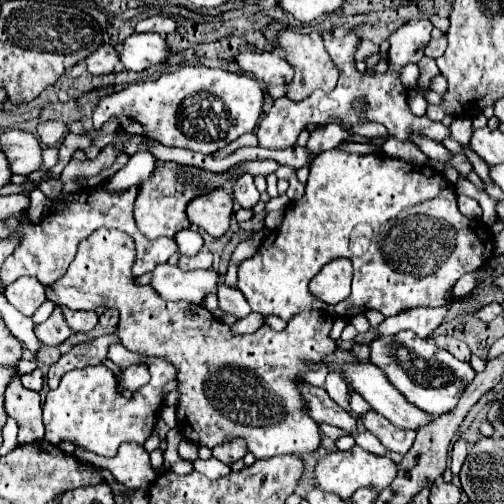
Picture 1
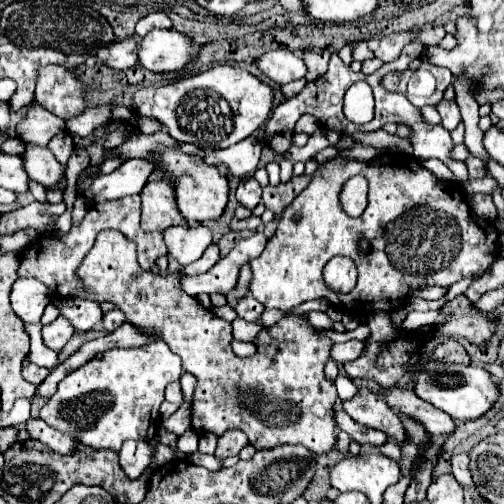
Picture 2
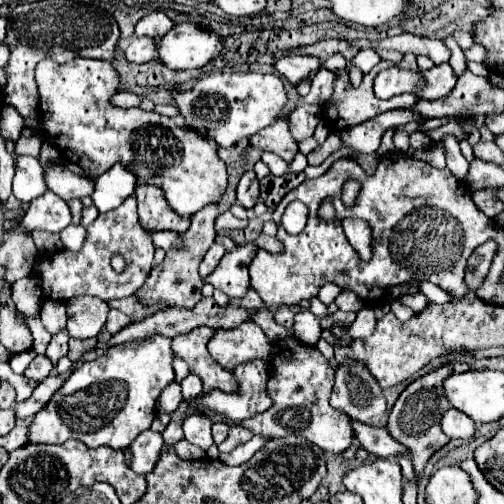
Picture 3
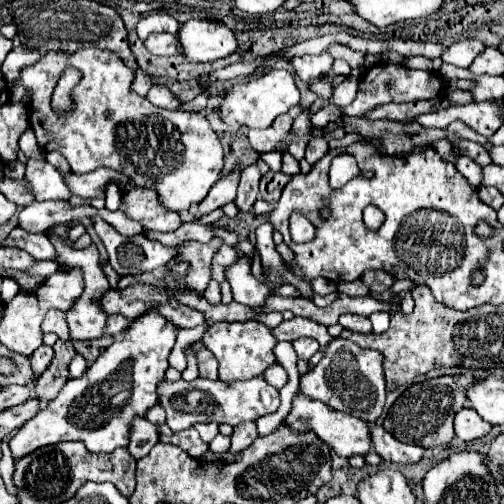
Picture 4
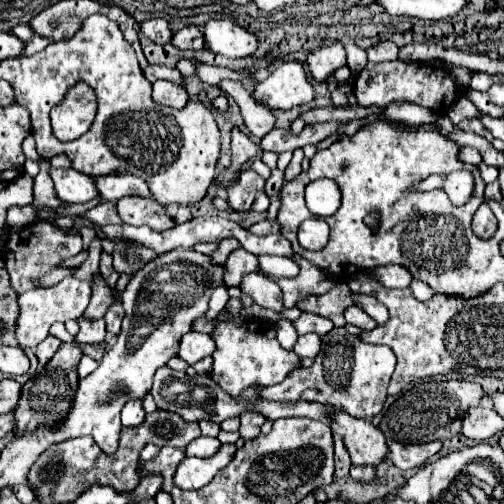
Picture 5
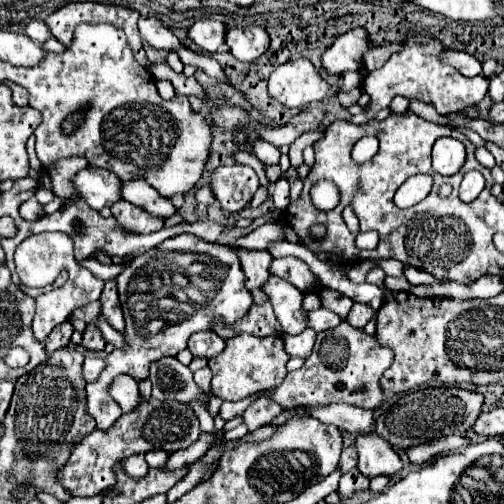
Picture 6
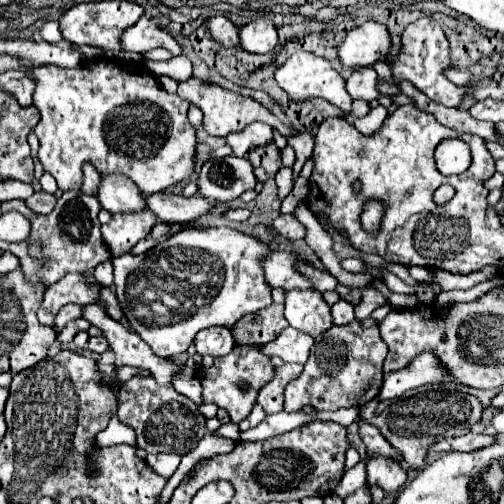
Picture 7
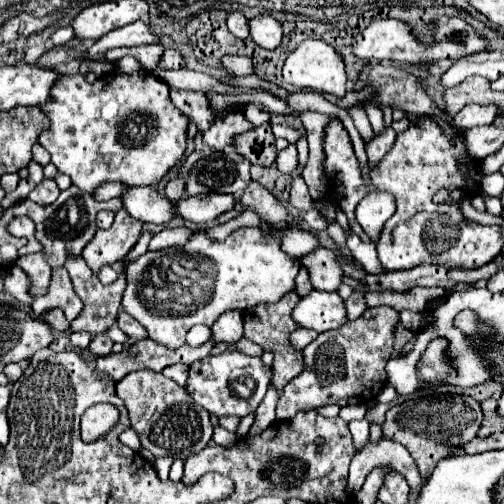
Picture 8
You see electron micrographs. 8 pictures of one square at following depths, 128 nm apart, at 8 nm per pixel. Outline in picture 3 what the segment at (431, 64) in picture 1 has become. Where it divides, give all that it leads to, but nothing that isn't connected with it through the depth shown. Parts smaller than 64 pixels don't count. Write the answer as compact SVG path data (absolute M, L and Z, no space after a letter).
M450 64L434 66L426 72L410 72L392 66L382 70L374 80L374 92L380 100L388 100L396 94L410 93L418 96L418 100L438 100L452 92L456 84L456 76Z

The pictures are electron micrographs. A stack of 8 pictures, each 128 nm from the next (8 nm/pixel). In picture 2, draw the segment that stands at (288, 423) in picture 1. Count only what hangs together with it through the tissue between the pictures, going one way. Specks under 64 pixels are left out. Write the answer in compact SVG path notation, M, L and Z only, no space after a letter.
M102 230L102 232L98 234L98 238L96 238L92 250L84 256L84 260L82 260L82 264L80 264L80 270L76 270L76 276L80 278L82 288L88 292L88 300L112 302L118 310L122 310L122 312L126 314L126 322L134 324L142 334L146 334L146 336L160 336L160 338L168 344L168 348L170 348L174 354L178 354L178 356L182 358L182 368L184 368L186 372L190 372L192 376L196 376L198 382L196 382L196 390L194 390L194 396L192 396L192 430L196 430L198 434L212 432L212 434L216 434L216 436L222 436L226 430L236 428L236 430L242 430L242 432L248 436L250 444L252 444L256 450L268 450L268 448L276 448L276 446L284 446L284 444L302 444L302 446L306 446L306 448L308 448L310 452L314 452L314 454L326 454L326 452L336 444L336 424L334 424L334 418L332 418L332 406L334 406L334 402L336 402L338 396L336 396L334 384L328 382L326 376L324 376L324 364L326 364L328 358L330 358L330 350L332 350L332 344L334 344L334 342L332 342L330 338L326 338L326 336L320 336L318 330L316 330L314 326L310 326L310 322L308 322L306 316L290 314L290 316L282 318L280 322L276 322L272 328L262 328L262 330L258 332L258 336L256 336L256 342L254 342L254 344L256 344L256 354L252 354L252 356L248 356L248 358L238 358L238 356L232 352L232 348L230 348L230 342L232 342L232 324L226 322L226 320L222 320L222 318L218 318L218 316L214 316L210 310L202 308L196 298L186 296L186 294L180 290L180 282L178 282L178 276L180 276L180 274L156 276L156 274L152 274L152 272L142 270L142 268L138 266L138 262L136 262L136 244L134 244L132 240L128 240L122 232L116 232L116 230Z

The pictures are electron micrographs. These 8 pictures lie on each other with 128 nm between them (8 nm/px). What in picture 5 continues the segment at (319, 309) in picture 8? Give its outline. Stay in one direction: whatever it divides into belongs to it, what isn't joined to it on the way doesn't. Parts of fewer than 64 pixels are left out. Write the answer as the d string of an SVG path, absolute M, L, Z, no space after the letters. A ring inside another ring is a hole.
M250 272L240 282L240 290L244 294L248 294L254 300L254 304L258 304L262 308L270 308L270 310L276 310L276 312L284 310L280 286L274 280L270 280L268 276L264 276L264 274ZM280 320L280 322L276 324L276 330L278 330L278 342L280 342L284 348L292 350L294 344L296 344L296 338L298 338L292 322L290 322L290 320Z

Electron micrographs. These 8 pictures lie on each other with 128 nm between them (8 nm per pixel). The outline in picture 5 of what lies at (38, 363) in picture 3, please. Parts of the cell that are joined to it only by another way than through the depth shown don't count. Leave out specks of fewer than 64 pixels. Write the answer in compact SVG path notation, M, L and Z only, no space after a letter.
M48 336L48 338L36 348L36 358L38 358L38 362L40 362L40 364L46 364L46 362L54 356L54 352L58 350L60 344L62 344L62 342L60 342L58 338Z

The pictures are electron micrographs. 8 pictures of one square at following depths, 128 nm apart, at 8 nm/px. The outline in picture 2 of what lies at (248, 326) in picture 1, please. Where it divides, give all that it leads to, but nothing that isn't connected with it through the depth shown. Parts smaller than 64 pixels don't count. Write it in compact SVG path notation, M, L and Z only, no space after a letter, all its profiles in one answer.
M264 310L262 312L262 318L258 320L258 324L262 324L264 328L270 328L272 324L276 324L280 318L284 318L286 314L280 312L280 310Z

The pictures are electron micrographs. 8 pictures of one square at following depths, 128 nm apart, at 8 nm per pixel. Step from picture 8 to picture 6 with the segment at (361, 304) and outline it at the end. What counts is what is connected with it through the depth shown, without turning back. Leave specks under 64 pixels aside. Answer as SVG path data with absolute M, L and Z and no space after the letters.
M318 308L318 310L312 310L308 312L308 328L316 330L316 332L324 332L324 330L330 330L330 328L336 328L340 324L340 318L326 310L326 308Z

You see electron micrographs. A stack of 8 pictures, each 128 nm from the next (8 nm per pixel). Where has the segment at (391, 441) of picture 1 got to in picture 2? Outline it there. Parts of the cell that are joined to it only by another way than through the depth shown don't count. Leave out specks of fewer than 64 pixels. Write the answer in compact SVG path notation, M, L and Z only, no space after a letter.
M360 388L352 400L346 400L342 404L344 410L358 424L388 434L388 438L394 438L398 446L404 446L408 442L408 434L402 422L398 420L398 416L392 414L388 404L384 404L384 400L376 392L370 392L368 388Z

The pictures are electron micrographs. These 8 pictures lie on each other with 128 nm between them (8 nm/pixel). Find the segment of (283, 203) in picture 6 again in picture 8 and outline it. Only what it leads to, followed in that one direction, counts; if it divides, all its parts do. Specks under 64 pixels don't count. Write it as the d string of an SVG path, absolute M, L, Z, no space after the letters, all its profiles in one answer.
M290 144L286 150L278 152L278 158L276 158L276 168L282 172L282 174L292 174L298 166L298 152L296 152L296 146Z

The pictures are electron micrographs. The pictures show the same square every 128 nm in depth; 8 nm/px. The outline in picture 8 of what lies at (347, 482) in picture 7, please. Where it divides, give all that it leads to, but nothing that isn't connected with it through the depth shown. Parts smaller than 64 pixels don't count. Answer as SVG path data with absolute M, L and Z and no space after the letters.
M380 438L376 444L368 444L362 452L354 456L348 476L348 492L356 494L362 488L366 474L380 464L388 464L392 470L400 472L411 489L420 490L422 487L424 481L412 456L400 444L388 438Z

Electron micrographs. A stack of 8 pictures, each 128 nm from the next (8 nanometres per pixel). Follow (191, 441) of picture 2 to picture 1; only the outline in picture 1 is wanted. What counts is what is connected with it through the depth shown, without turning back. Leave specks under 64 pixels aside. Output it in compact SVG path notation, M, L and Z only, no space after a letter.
M182 440L182 442L180 442L180 448L178 448L178 454L180 454L182 460L194 462L194 460L198 458L198 446L192 444L190 440Z

